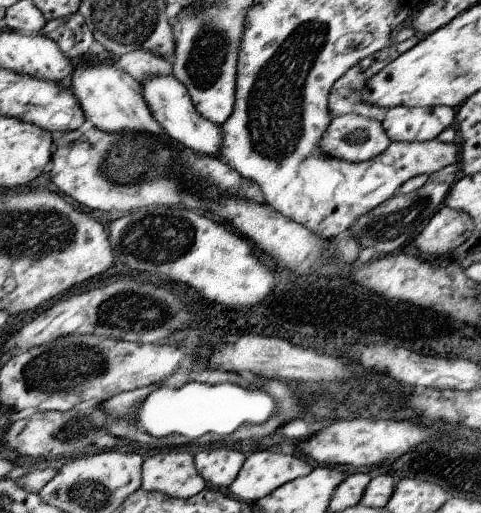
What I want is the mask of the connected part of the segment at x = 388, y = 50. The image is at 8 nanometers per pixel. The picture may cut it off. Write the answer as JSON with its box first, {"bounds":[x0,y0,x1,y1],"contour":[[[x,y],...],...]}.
{"bounds":[327,36,421,122],"contour":[[[411,36],[409,40],[401,42],[401,44],[387,44],[383,50],[371,54],[369,58],[361,60],[359,64],[355,64],[351,70],[347,70],[329,90],[329,102],[327,102],[327,110],[329,110],[329,118],[339,118],[339,116],[347,116],[347,114],[357,114],[357,116],[363,116],[363,118],[371,118],[371,120],[377,120],[377,122],[383,122],[385,114],[389,112],[387,108],[379,108],[379,106],[373,106],[373,104],[365,104],[365,100],[361,98],[361,92],[365,90],[365,84],[371,80],[371,76],[375,76],[379,70],[387,68],[387,64],[391,64],[393,60],[397,60],[401,54],[405,54],[407,50],[411,50],[415,44],[419,44],[421,36]]]}

